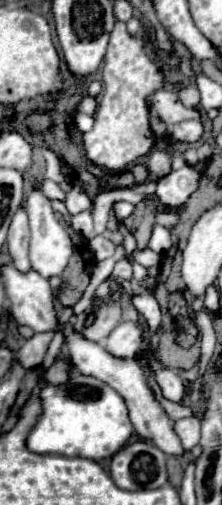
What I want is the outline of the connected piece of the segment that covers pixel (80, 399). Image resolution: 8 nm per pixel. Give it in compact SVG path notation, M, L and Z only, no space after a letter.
M79 374L63 386L47 386L41 390L41 400L43 414L27 438L31 452L103 460L119 452L133 434L125 400L93 376Z

